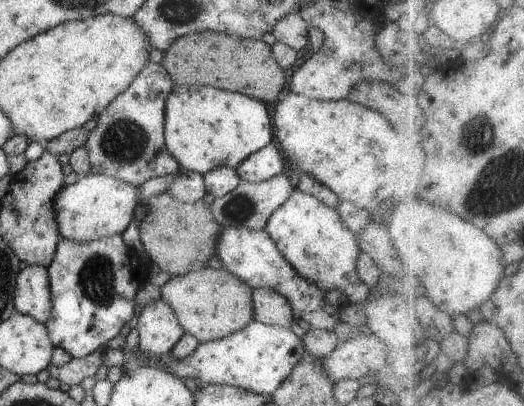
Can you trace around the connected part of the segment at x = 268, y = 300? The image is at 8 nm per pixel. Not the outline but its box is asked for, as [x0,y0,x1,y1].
[253,289,295,328]

